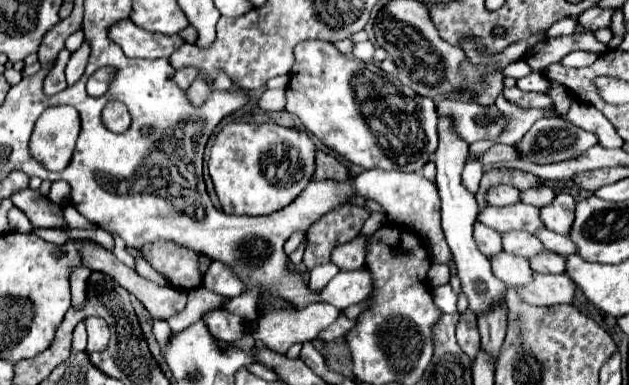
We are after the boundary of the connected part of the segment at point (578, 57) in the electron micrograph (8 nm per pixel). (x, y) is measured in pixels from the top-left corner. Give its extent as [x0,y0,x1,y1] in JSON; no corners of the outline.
[562,52,596,68]

